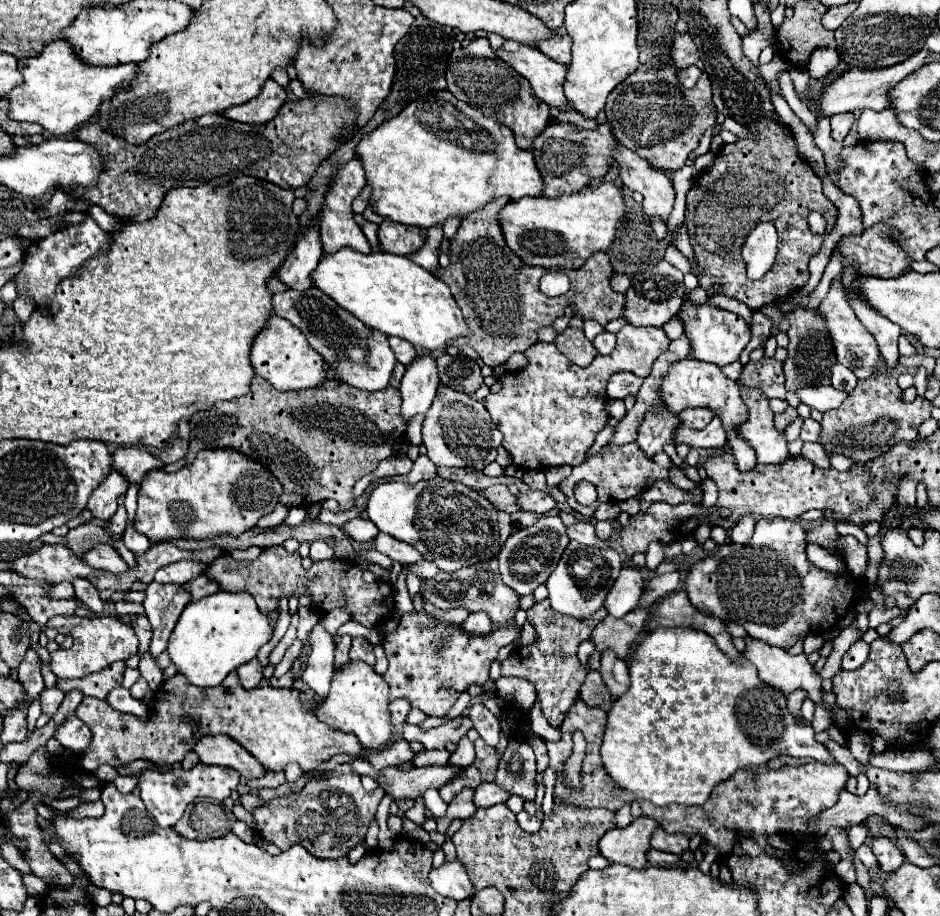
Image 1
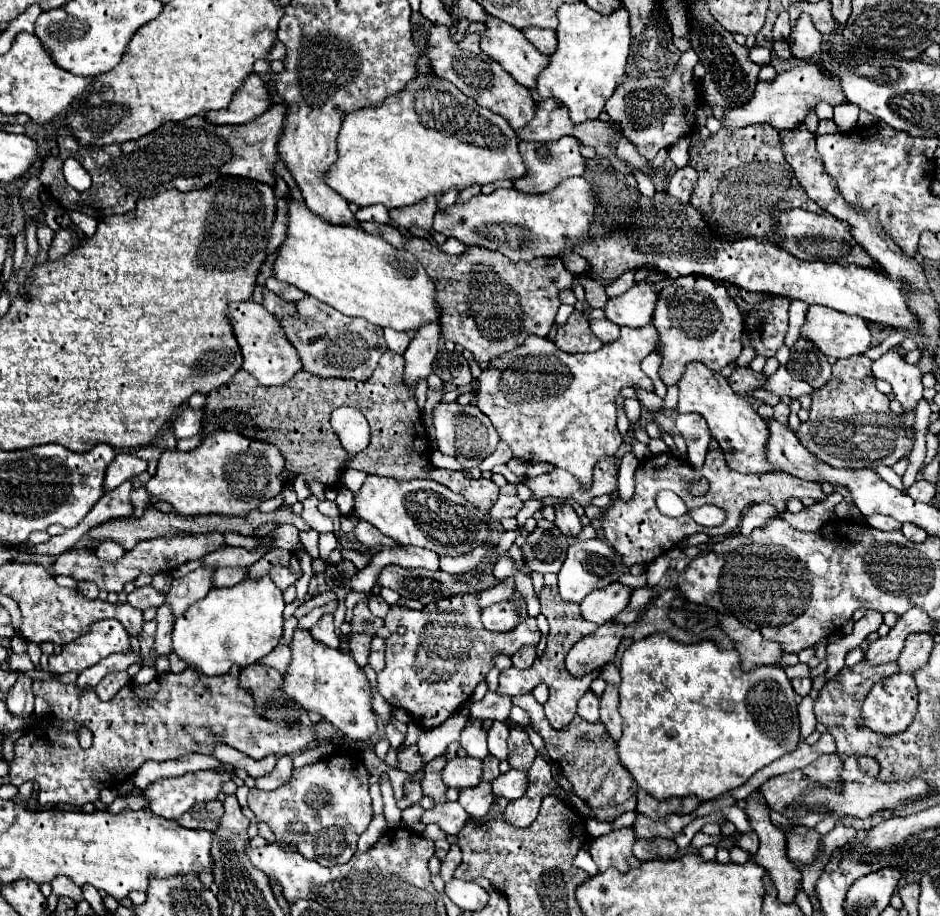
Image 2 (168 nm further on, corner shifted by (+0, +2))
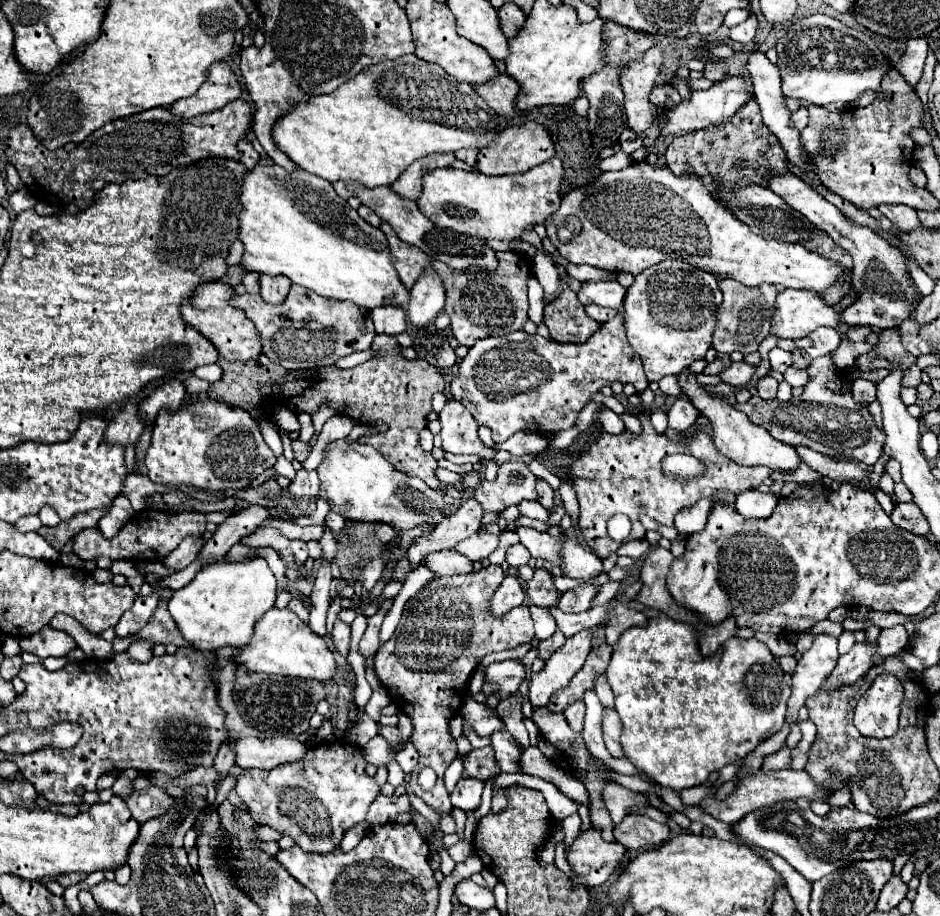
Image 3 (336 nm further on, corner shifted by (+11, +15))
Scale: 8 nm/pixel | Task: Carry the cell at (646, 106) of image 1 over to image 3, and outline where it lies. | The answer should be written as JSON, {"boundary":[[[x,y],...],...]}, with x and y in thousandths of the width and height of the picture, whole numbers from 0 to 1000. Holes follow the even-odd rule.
{"boundary":[[[694,51],[685,58],[683,64],[668,67],[664,75],[660,75],[660,95],[664,99],[664,121],[668,128],[668,139],[674,145],[687,143],[696,130],[700,119],[689,110],[689,102],[694,95],[709,91],[709,82],[704,80],[704,56]]]}

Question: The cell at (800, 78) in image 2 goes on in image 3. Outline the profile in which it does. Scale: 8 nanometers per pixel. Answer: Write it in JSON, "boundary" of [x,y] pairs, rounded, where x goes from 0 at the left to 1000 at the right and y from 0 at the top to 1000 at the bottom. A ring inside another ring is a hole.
{"boundary":[[[774,84],[766,91],[760,91],[755,97],[751,99],[736,99],[734,108],[726,108],[719,117],[715,119],[706,119],[702,126],[709,128],[706,139],[702,141],[702,147],[719,147],[719,145],[732,145],[732,143],[743,143],[749,141],[753,136],[762,136],[762,134],[770,134],[774,128],[779,128],[783,123],[785,117],[789,117],[794,110],[798,108],[798,95],[789,84]]]}

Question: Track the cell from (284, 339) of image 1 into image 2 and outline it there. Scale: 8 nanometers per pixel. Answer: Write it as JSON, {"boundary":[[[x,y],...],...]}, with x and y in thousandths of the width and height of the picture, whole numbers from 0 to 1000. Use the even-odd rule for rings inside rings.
{"boundary":[[[269,328],[248,330],[244,334],[241,345],[246,347],[252,373],[256,378],[259,404],[271,410],[280,421],[301,421],[316,406],[322,404],[322,397],[318,395],[318,386],[314,386],[314,380],[310,378],[310,373],[305,373],[305,367],[301,365],[299,352],[288,341],[284,341],[280,332],[273,332]]]}

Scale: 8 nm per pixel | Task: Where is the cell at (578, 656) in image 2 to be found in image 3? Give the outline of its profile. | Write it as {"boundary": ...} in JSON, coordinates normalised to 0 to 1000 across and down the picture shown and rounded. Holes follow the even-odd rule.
{"boundary":[[[617,689],[581,722],[579,730],[564,739],[562,748],[562,765],[568,774],[581,772],[585,761],[604,748],[604,743],[617,733],[626,713],[628,713],[628,689]]]}

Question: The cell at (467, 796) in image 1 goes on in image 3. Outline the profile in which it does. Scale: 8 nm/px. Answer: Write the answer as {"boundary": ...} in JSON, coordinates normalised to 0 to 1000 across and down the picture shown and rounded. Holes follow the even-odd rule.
{"boundary":[[[502,848],[489,850],[479,868],[479,874],[483,881],[489,881],[491,885],[504,885],[511,879],[513,864],[515,864],[515,853]]]}

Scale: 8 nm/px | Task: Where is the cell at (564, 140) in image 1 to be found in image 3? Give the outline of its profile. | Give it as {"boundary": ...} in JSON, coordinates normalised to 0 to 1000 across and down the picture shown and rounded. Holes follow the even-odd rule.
{"boundary":[[[560,132],[555,136],[538,139],[526,150],[523,158],[511,163],[506,171],[506,182],[515,191],[545,191],[545,189],[557,189],[557,184],[566,184],[568,180],[574,180],[577,176],[583,176],[589,169],[591,167],[585,145],[570,132]]]}

